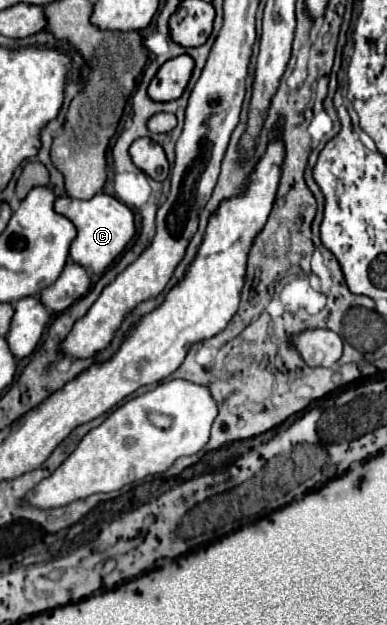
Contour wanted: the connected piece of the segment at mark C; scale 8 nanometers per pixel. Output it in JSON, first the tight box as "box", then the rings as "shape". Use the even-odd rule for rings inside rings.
{"box":[54,193,136,275],"shape":[[[98,193],[88,201],[80,201],[72,197],[58,197],[54,201],[54,211],[68,217],[78,229],[78,235],[70,245],[72,261],[82,265],[84,269],[92,269],[96,275],[102,275],[108,269],[108,265],[126,249],[128,241],[136,233],[132,211],[122,201],[106,193]]]}

